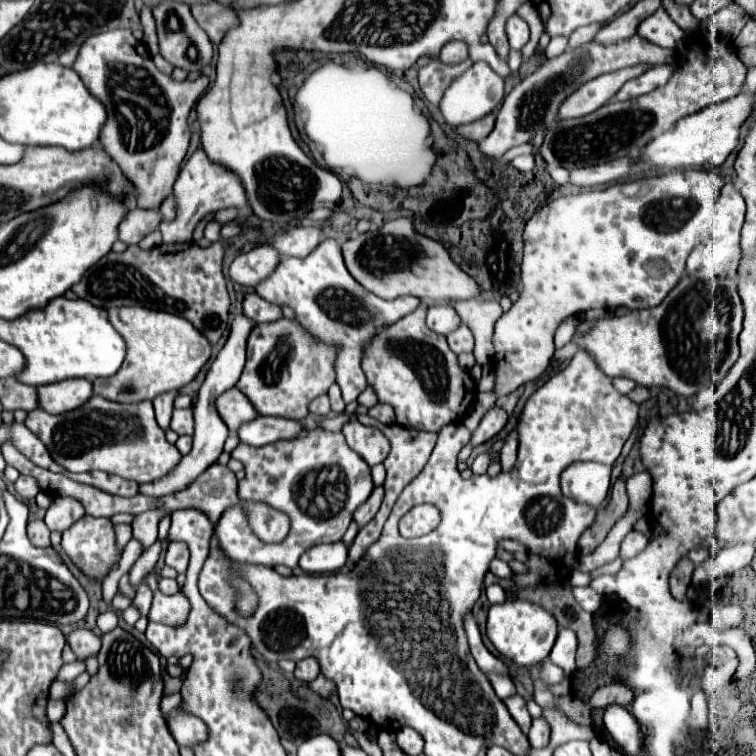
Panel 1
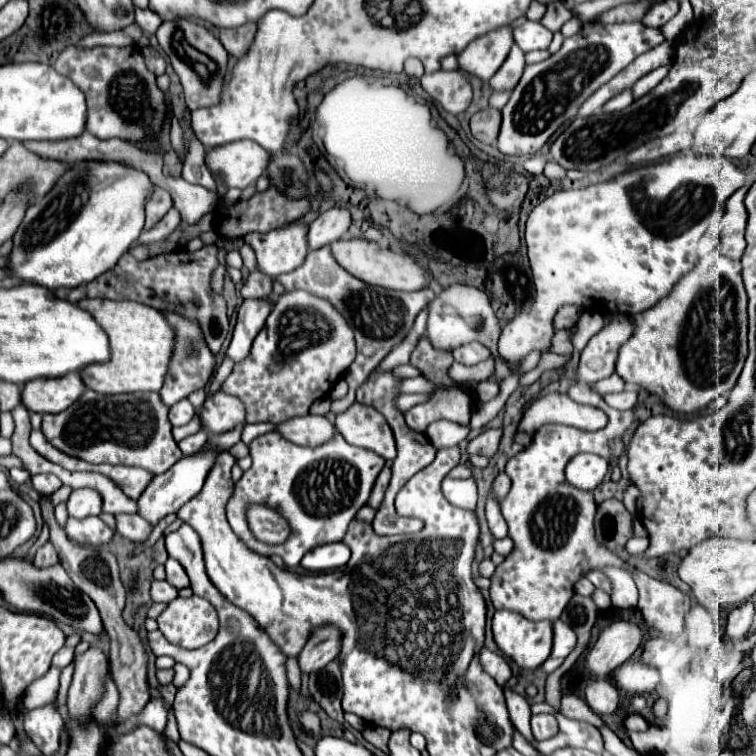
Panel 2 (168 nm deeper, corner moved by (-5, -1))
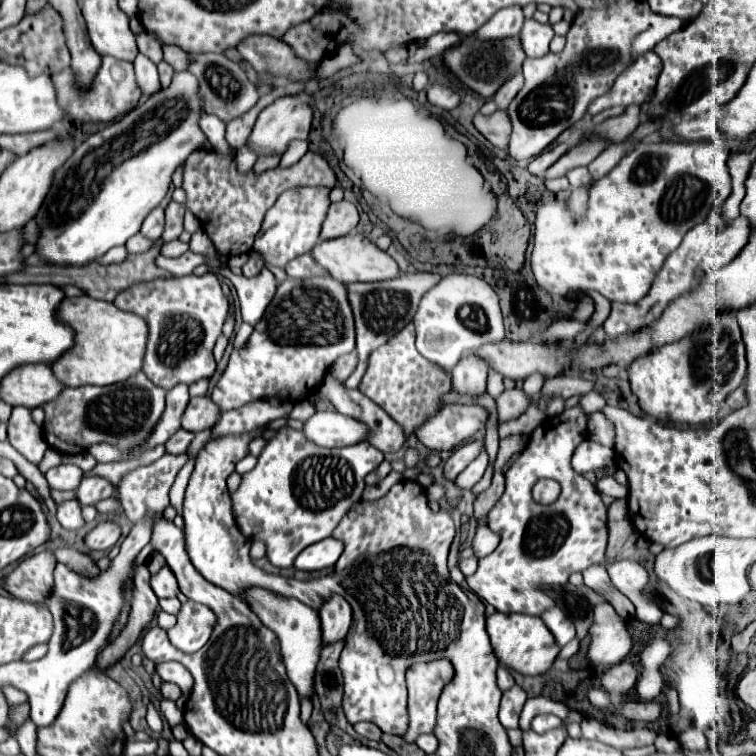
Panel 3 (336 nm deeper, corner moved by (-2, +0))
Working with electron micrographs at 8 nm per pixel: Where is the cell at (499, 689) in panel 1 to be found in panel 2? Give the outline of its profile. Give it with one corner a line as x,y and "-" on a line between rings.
506,689
504,695
506,695
506,703
508,703
510,719
514,721
514,727
516,727
526,739
532,739
532,733
530,733
530,703
526,701
526,697
518,695
518,693
512,691
512,689

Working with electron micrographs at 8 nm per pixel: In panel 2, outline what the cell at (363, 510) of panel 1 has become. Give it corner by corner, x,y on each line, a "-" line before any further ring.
386,465
386,467
382,469
382,473
378,475
378,479
376,479
376,483
374,483
374,489
372,489
372,495
370,495
370,499
368,499
368,505
370,505
372,509
378,509
378,507
380,507
388,483
390,483
390,467

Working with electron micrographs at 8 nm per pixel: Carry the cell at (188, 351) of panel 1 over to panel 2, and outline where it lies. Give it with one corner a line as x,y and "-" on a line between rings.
82,299
78,305
94,315
104,327
112,347
112,359
104,365
88,365
80,375
88,389
102,395
160,391
168,373
170,357
174,355
174,327
166,317
148,305
136,301
110,299

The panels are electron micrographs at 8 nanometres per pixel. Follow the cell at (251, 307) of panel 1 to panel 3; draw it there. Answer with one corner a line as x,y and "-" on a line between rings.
251,250
251,254
249,254
249,260
245,262
245,266
243,266
243,274
247,276
247,278
251,278
251,276
257,276
259,272
261,272
261,268
265,266
265,260
259,256
259,252
253,252

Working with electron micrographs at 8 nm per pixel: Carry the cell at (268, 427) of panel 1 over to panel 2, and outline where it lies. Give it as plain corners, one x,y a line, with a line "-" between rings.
310,413
304,417
292,417
276,425
276,433
286,437
288,441
296,445
310,445
310,447
322,445
324,441
332,439
334,431
336,431
334,425
330,425
326,417
318,417

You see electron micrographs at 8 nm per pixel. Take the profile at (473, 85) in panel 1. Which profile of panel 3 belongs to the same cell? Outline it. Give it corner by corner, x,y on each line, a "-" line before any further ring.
503,8
499,10
487,24
483,24
477,32
475,38
479,40
491,40
491,38
505,38
505,36
517,36
523,26
523,8

